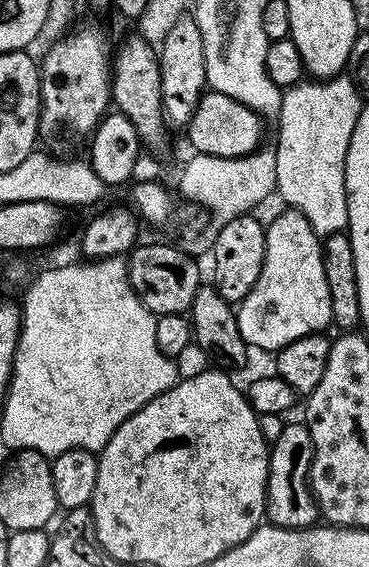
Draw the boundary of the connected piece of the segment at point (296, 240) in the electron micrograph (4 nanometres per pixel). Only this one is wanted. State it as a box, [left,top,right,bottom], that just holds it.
[236,208,333,354]

